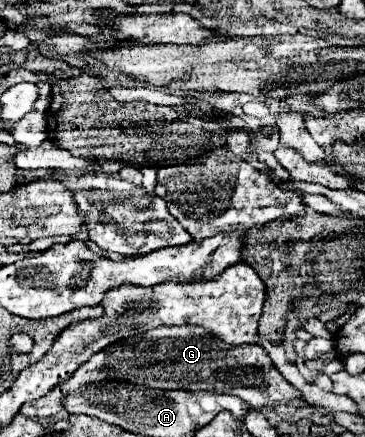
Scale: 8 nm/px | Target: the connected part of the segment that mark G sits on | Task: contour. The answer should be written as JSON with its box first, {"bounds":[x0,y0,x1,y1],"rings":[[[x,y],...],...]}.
{"bounds":[19,326,301,418],"rings":[[[171,326],[155,328],[125,340],[119,340],[97,354],[93,354],[75,374],[51,388],[45,396],[35,402],[21,406],[19,414],[29,418],[49,418],[63,408],[63,398],[77,392],[83,386],[103,382],[103,380],[123,380],[131,384],[145,384],[147,388],[161,390],[213,390],[219,394],[233,394],[245,400],[251,408],[271,406],[275,402],[287,402],[301,398],[301,392],[293,388],[273,366],[267,352],[259,344],[241,344],[229,346],[217,342],[217,338],[203,328],[189,326]]]}

